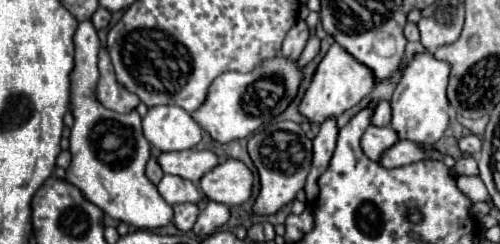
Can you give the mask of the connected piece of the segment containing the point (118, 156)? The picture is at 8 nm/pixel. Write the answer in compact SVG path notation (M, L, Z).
M90 20L80 22L74 34L76 66L72 78L72 108L74 126L70 134L72 164L66 172L66 180L82 190L82 194L102 208L108 216L126 222L136 228L162 228L172 222L172 206L158 194L156 186L146 178L146 162L150 158L150 144L142 134L140 116L136 110L130 114L118 114L104 108L94 98L98 80L98 30Z

